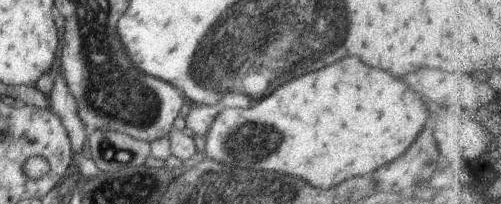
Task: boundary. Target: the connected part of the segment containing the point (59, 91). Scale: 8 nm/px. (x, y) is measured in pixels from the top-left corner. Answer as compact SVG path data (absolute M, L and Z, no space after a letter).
M62 72L53 82L49 101L50 109L56 114L56 117L60 118L64 129L68 132L71 141L71 153L78 155L86 143L89 131L86 129L86 125L82 123L82 119L78 117L76 99L68 91L68 85L66 85L66 79L64 79Z

